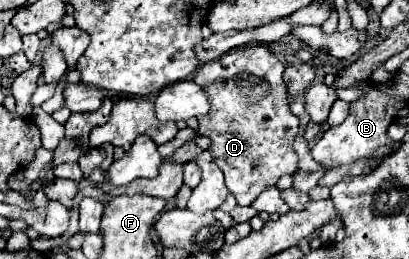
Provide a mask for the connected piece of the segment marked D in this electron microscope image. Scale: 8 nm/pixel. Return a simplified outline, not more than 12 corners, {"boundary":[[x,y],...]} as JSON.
{"boundary":[[264,45],[204,63],[200,135],[238,205],[294,173],[298,117]]}

